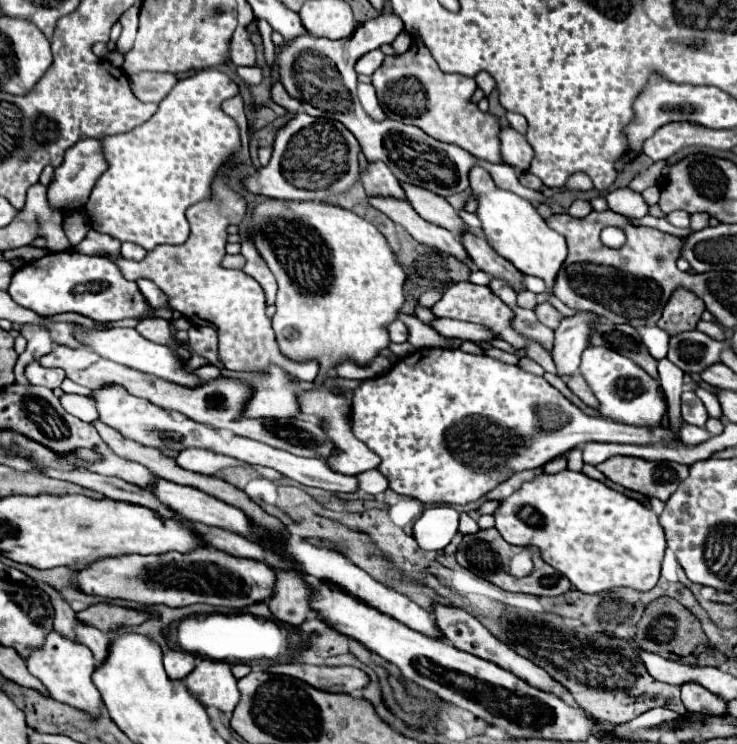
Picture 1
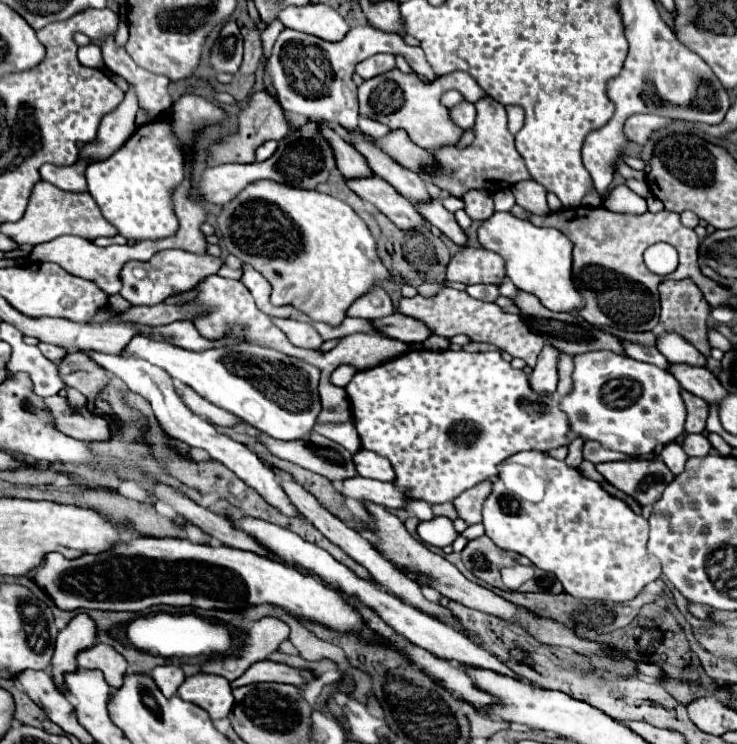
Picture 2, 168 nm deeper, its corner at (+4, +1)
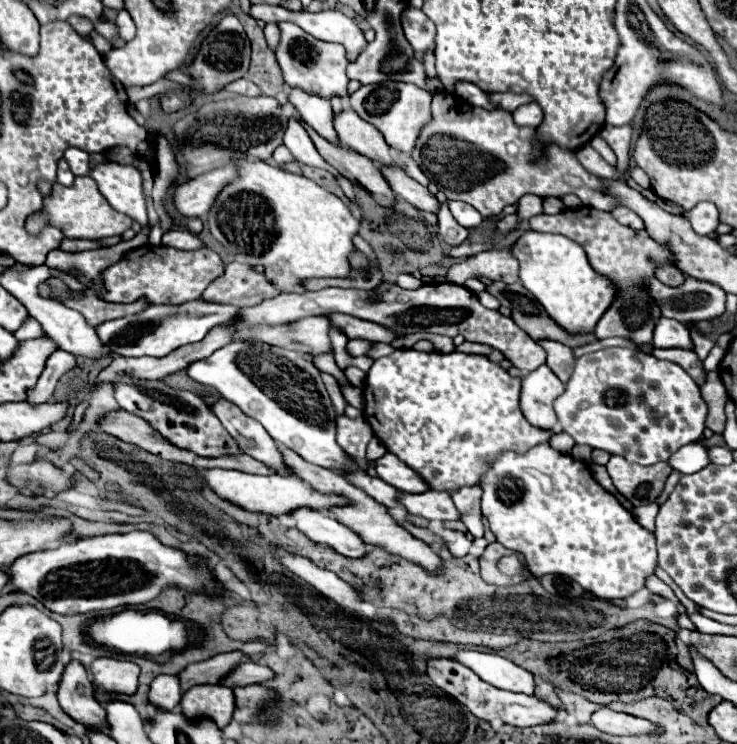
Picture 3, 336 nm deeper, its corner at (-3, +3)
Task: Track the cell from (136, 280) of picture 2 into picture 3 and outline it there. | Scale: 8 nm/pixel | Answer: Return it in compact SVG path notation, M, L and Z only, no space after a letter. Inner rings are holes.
M146 244L142 248L130 250L116 264L108 266L102 272L102 284L106 290L102 300L114 304L130 304L140 298L146 298L148 304L182 304L200 298L206 286L218 276L222 276L222 272L224 264L220 256L208 248L184 252L170 246Z

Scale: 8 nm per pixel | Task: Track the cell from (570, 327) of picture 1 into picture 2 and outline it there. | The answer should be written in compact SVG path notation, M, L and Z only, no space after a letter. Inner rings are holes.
M543 346L537 366L531 372L531 388L545 394L553 394L557 388L557 380L559 380L559 370L555 370L555 362L559 362L559 350L555 350L555 346Z

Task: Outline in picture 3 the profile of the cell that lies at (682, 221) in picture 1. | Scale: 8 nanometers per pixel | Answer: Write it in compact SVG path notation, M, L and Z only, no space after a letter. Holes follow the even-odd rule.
M700 202L696 208L686 212L686 218L690 220L692 228L698 234L714 234L720 220L718 220L718 208L710 202Z

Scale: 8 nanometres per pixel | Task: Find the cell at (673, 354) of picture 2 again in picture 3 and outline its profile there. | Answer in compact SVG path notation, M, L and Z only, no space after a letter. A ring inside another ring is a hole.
M660 318L656 322L652 344L656 348L692 348L688 328L678 320L670 320L670 318Z

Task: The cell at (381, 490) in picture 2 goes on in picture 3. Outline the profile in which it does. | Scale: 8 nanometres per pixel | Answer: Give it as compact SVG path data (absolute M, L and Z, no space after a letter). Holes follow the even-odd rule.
M402 492L400 504L414 516L422 516L426 520L460 520L460 512L454 508L452 496L448 492L424 492L424 494L408 494Z

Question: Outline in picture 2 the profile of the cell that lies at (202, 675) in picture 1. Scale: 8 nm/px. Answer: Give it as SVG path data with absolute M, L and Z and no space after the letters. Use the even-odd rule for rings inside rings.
M197 672L197 674L189 676L179 686L177 694L183 700L193 702L193 704L201 706L203 710L207 710L213 720L227 716L233 708L231 684L227 682L227 678L219 678L217 674Z

